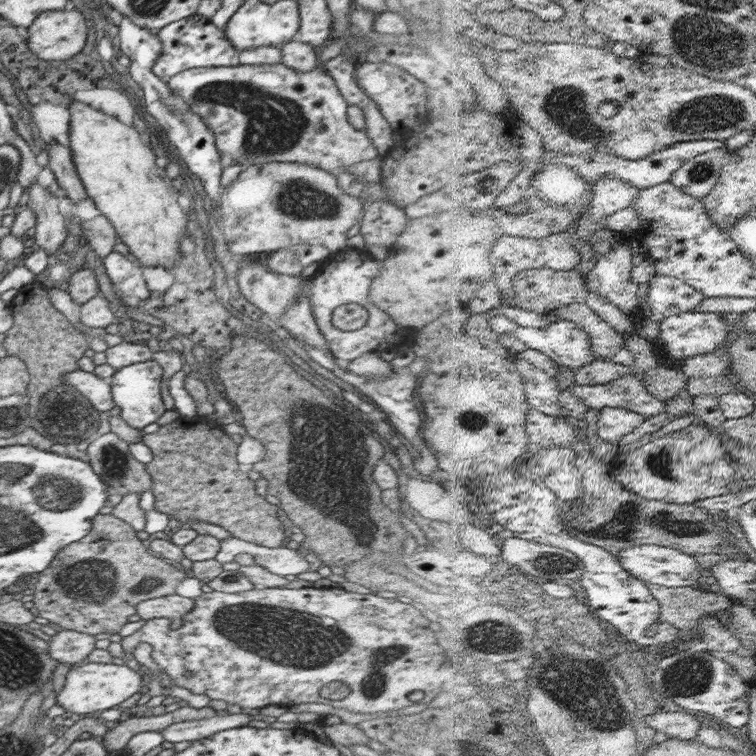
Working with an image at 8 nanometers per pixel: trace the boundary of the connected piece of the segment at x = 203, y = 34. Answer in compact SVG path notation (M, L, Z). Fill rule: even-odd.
M194 14L164 25L155 32L157 38L162 42L162 54L156 59L152 70L160 78L162 76L172 78L191 68L240 65L238 49L230 43L225 31L216 28L207 16Z

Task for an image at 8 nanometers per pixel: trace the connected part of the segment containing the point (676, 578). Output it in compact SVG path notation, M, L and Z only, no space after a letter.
M657 544L638 545L622 551L622 564L640 580L651 584L661 584L671 587L698 586L702 578L702 564L694 555Z

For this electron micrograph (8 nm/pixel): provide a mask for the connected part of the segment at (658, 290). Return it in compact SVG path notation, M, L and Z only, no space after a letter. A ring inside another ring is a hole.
M655 274L648 282L652 324L668 321L674 314L698 310L706 296L689 283L664 274Z

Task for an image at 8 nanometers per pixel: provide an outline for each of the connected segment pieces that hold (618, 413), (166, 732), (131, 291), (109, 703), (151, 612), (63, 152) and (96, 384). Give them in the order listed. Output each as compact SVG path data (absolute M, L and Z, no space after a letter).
M606 406L599 412L599 419L596 423L597 437L607 440L610 444L618 444L622 437L632 434L647 419L647 416L639 412L613 406Z
M216 714L200 720L177 722L167 726L160 733L164 737L165 744L171 745L175 742L200 740L218 731L246 726L248 722L252 722L252 716L248 714Z
M112 251L100 258L99 263L106 270L114 288L124 297L136 297L143 301L151 296L143 277L143 267L136 264L130 255Z
M86 663L85 666L80 665L79 668L68 672L64 687L56 697L56 704L63 706L66 712L83 716L94 711L102 712L118 707L134 694L140 693L143 686L144 676L126 665Z
M174 593L140 601L136 605L136 615L145 621L158 618L182 619L194 607L196 607L194 600Z
M54 141L47 146L47 150L48 167L54 173L57 185L66 192L72 204L87 198L87 193L77 176L69 148Z
M80 369L64 374L62 379L74 389L80 391L98 412L106 412L114 408L111 383L108 379Z

